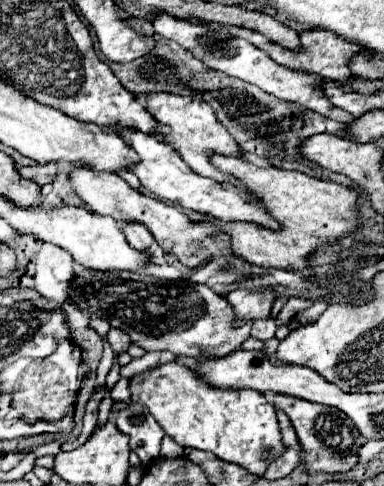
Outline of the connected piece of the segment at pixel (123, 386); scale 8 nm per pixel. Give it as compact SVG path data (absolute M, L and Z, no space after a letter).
M120 378L118 384L112 388L112 400L114 402L130 402L130 390L128 390L128 386L130 386L130 380Z

